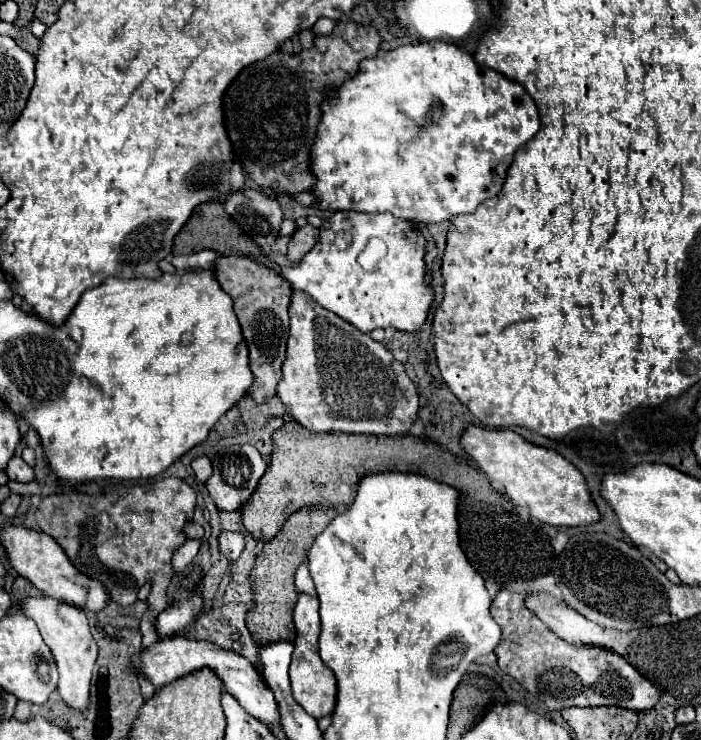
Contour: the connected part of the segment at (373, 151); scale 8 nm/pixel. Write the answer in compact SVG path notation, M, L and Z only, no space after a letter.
M419 41L411 45L401 45L393 51L379 53L377 57L363 59L359 73L353 77L353 81L347 81L343 89L339 89L339 101L323 113L323 125L319 125L319 141L315 141L315 175L319 177L315 185L315 195L317 195L317 205L319 209L329 209L329 211L359 211L359 213L385 213L389 211L395 217L413 221L413 223L441 223L449 221L455 215L461 213L473 213L485 199L491 199L499 193L507 169L513 161L515 151L531 141L531 137L539 131L539 109L535 101L529 97L529 93L513 79L503 77L501 73L489 69L487 65L481 65L475 61L471 53L465 49L445 43L445 41Z

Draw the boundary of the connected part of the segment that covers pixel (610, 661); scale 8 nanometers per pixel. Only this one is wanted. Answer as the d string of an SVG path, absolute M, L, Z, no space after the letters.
M503 587L491 603L491 615L503 629L503 641L495 651L497 665L525 691L539 697L549 711L593 705L617 705L645 711L659 701L657 687L619 653L595 645L571 645L563 641L525 607L525 599L527 593L513 593Z

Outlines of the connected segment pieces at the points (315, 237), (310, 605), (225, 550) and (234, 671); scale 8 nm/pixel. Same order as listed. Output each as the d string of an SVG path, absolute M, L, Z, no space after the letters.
M305 225L301 229L295 231L295 235L291 237L291 243L289 243L289 251L287 251L287 259L297 263L303 259L303 255L307 251L311 251L311 247L319 241L319 229L313 227L313 225Z
M299 593L297 605L293 609L293 623L297 629L297 639L295 639L295 651L293 651L293 663L291 663L291 687L293 687L293 697L295 701L315 719L325 717L333 713L335 703L337 703L337 679L329 667L319 657L319 599Z
M221 531L217 541L219 541L219 551L231 561L235 561L241 555L243 545L245 545L243 535L241 533L231 533L231 531Z
M169 637L169 639L163 639L163 641L157 641L151 649L145 649L141 653L141 663L135 665L133 669L147 675L147 679L159 689L167 683L171 683L173 679L179 679L183 675L189 675L197 669L211 669L219 681L223 683L225 691L231 693L237 701L241 701L241 705L251 713L255 715L259 721L263 723L279 723L279 711L277 711L277 705L275 705L275 697L271 693L271 689L265 685L263 677L259 677L259 671L249 663L249 659L233 653L233 651L227 651L227 649L221 649L217 647L215 643L207 643L207 641L195 641L195 639L185 639L185 637Z

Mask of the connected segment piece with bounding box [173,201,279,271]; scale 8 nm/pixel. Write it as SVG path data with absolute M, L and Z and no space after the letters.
M207 201L207 203L201 203L191 219L183 225L183 229L177 233L175 237L175 245L173 245L173 255L189 255L189 253L197 253L197 251L203 251L203 249L213 249L221 255L237 255L237 257L251 257L275 271L279 271L279 267L275 263L271 263L263 253L261 249L239 229L239 225L235 225L235 221L225 213L223 205L217 203L217 201Z

